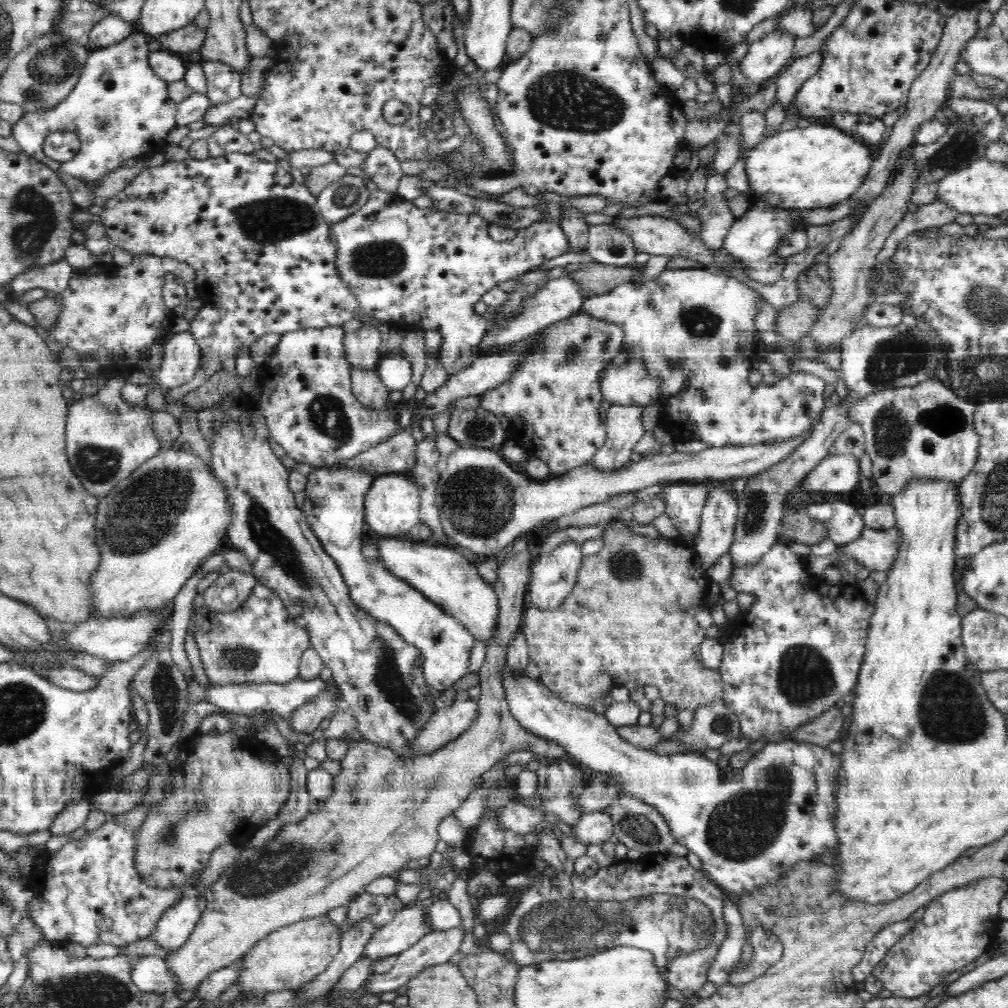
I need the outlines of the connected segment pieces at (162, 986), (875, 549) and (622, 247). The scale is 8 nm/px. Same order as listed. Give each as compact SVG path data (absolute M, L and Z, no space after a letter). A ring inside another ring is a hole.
M152 956L131 958L130 977L134 984L144 992L158 993L176 990L176 977L168 970L166 960Z
M866 526L857 540L838 546L836 552L840 557L850 557L871 571L884 572L892 568L900 546L900 529L876 530Z
M609 224L590 225L588 236L587 251L592 260L619 267L635 262L638 249L624 229Z

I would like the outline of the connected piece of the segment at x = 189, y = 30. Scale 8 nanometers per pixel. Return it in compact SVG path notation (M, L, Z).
M192 23L175 32L163 34L163 36L157 37L157 40L164 52L172 51L182 55L194 53L195 57L198 57L199 48L205 38L206 30L204 31Z

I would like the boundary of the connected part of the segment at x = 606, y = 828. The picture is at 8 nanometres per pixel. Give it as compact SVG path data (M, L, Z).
M606 810L584 813L572 826L576 841L584 847L587 844L599 844L609 840L612 834L612 817Z

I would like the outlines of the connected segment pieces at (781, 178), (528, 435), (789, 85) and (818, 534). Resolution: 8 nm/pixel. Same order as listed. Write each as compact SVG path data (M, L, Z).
M808 122L794 129L778 131L759 142L745 158L745 169L750 190L750 200L766 202L780 209L810 210L836 206L849 200L858 190L872 164L872 152L868 146L856 142L852 135L827 122Z
M584 310L546 326L540 334L536 333L528 340L528 350L524 350L524 358L520 358L512 375L480 395L481 409L497 416L508 416L507 439L514 441L530 456L545 462L550 467L551 476L564 475L578 466L589 464L608 436L600 420L603 397L598 372L614 354L622 352L622 338L626 338L622 326L594 318Z
M821 49L814 50L812 54L804 56L804 58L794 59L785 70L777 76L777 91L776 99L780 101L780 105L785 108L791 105L795 94L800 90L800 87L810 77L820 70L822 64Z
M788 509L780 520L779 542L789 545L790 542L804 545L815 545L829 538L826 523L813 519L805 511Z

